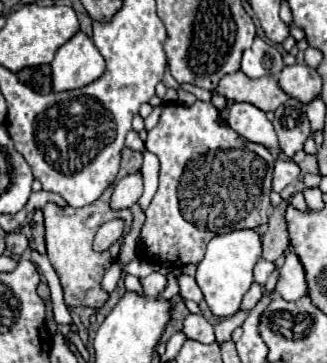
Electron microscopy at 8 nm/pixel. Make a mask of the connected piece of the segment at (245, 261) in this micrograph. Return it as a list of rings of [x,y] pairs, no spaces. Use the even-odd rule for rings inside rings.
[[[235,230],[215,236],[205,250],[205,258],[197,264],[197,284],[209,304],[211,312],[219,318],[229,318],[239,310],[243,294],[253,284],[253,266],[261,258],[261,238],[257,230]]]

